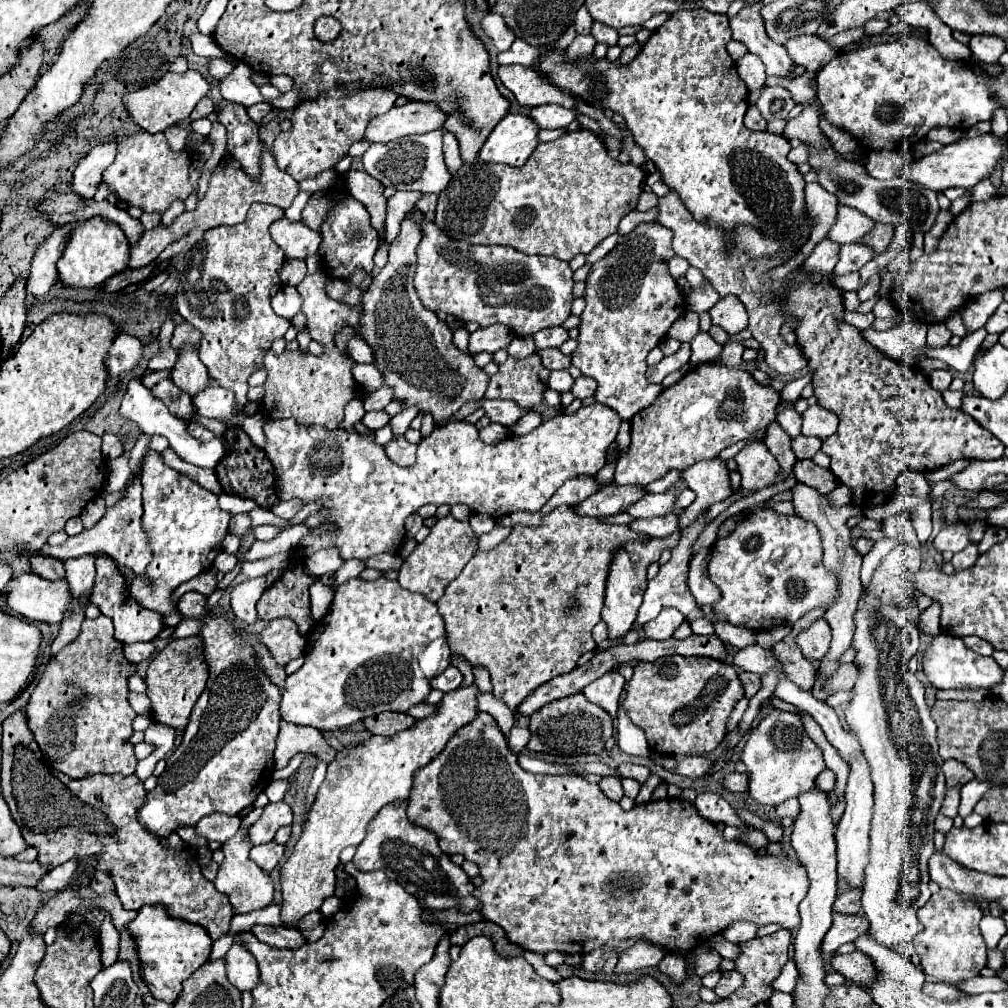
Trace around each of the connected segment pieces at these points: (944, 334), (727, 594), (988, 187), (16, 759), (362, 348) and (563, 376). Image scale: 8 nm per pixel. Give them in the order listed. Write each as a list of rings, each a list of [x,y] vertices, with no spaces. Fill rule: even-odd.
[[[934,324],[934,326],[928,326],[928,346],[930,348],[940,348],[940,346],[946,346],[948,340],[952,338],[952,332],[944,326],[944,324]]]
[[[754,510],[730,532],[726,538],[718,538],[710,550],[708,576],[720,590],[720,600],[712,604],[714,614],[724,614],[728,624],[750,630],[766,630],[772,626],[792,626],[806,612],[814,608],[828,610],[838,598],[836,576],[822,564],[822,542],[816,526],[798,516],[778,514],[774,510]]]
[[[984,178],[982,182],[978,182],[974,186],[974,194],[972,194],[972,202],[980,202],[980,200],[989,200],[997,194],[997,189],[993,186],[990,178]]]
[[[14,712],[4,720],[2,726],[2,794],[12,812],[12,818],[22,830],[26,844],[38,850],[38,862],[44,868],[52,870],[72,858],[76,858],[78,862],[84,862],[86,858],[96,858],[92,862],[92,870],[112,876],[116,894],[120,896],[120,902],[126,910],[140,910],[146,904],[162,904],[170,910],[172,916],[204,926],[212,940],[228,934],[230,920],[234,916],[232,906],[228,898],[202,876],[198,862],[194,862],[194,850],[186,846],[176,832],[172,832],[168,838],[158,838],[144,830],[136,820],[136,812],[144,804],[144,784],[136,774],[92,774],[80,780],[72,780],[62,774],[60,782],[58,774],[44,762],[40,748],[28,728],[24,712]]]
[[[354,338],[352,342],[348,342],[348,352],[360,362],[360,364],[372,364],[374,362],[374,356],[372,356],[372,350],[366,346],[364,340],[360,338]]]
[[[558,370],[558,372],[550,372],[548,378],[548,388],[556,390],[556,392],[568,392],[572,388],[572,376],[568,374],[568,370]]]

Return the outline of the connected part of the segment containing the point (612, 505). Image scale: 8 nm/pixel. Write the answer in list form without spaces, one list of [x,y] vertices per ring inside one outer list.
[[[606,484],[596,494],[588,496],[584,502],[574,504],[574,512],[580,516],[612,516],[622,510],[626,510],[630,504],[646,496],[646,492],[640,486],[618,486],[618,484]]]

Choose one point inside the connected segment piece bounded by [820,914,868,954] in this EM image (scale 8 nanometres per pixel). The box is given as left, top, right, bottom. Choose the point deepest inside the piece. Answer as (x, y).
(844, 929)

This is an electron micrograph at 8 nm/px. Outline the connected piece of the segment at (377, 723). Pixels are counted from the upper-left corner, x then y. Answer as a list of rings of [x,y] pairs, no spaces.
[[[384,712],[384,714],[376,714],[372,718],[362,720],[366,730],[370,730],[372,734],[380,734],[380,736],[394,736],[406,728],[410,728],[414,724],[414,718],[402,712]]]

